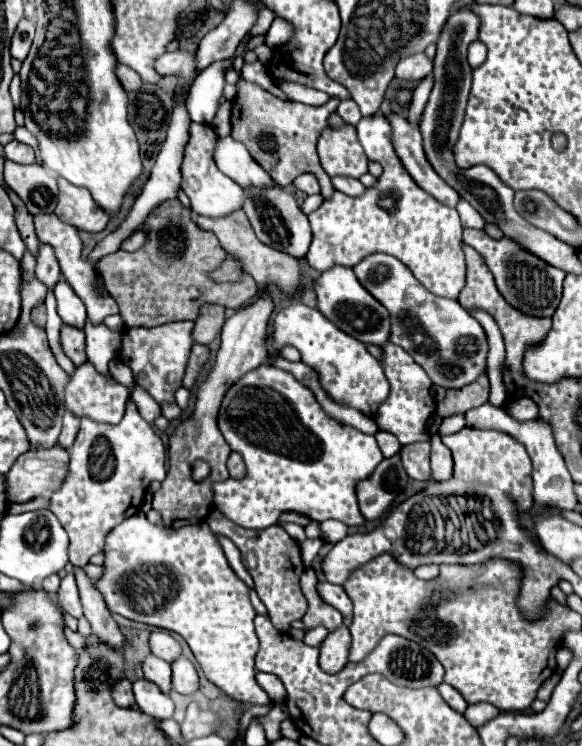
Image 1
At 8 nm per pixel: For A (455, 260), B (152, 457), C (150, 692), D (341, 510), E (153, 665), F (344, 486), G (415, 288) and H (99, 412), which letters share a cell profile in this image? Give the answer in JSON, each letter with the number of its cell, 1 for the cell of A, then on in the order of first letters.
{"A":1,"B":2,"C":3,"D":4,"E":5,"F":4,"G":6,"H":7}

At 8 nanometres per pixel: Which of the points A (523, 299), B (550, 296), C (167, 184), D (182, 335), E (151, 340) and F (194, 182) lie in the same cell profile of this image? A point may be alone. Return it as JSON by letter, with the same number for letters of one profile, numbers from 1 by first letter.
{"A":1,"B":1,"C":2,"D":3,"E":3,"F":4}

